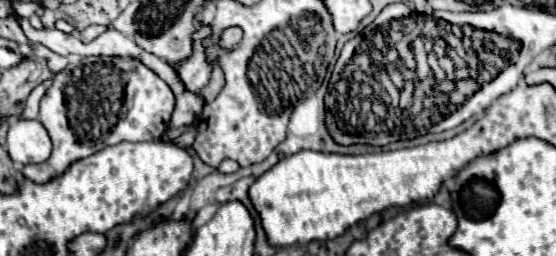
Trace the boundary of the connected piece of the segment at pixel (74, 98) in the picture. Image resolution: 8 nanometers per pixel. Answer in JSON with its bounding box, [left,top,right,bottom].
[22,56,174,182]

